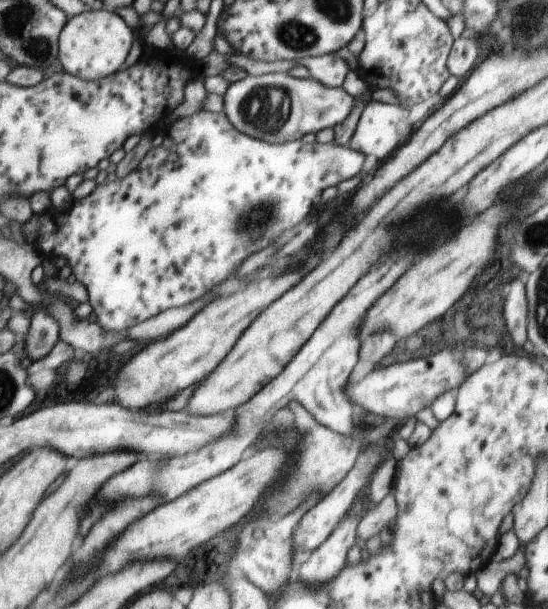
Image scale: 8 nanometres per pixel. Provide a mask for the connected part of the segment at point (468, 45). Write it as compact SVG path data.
M459 37L454 41L446 61L446 67L448 67L452 76L456 76L460 81L463 81L471 73L474 65L478 63L478 55L480 55L478 44L478 37L474 39Z

